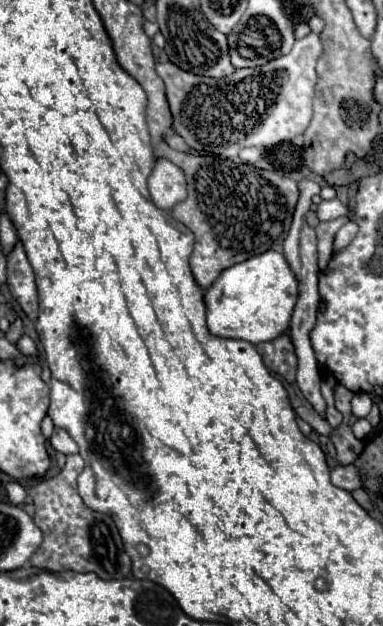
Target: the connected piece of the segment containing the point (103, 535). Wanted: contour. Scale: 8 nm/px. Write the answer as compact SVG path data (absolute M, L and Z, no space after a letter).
M69 455L59 475L51 479L41 479L37 485L29 489L29 495L35 503L33 521L43 531L43 543L31 557L31 565L53 573L61 571L95 573L101 579L127 577L131 573L131 559L123 549L113 519L109 515L89 509L77 493L77 475L81 471L83 471L81 455Z

